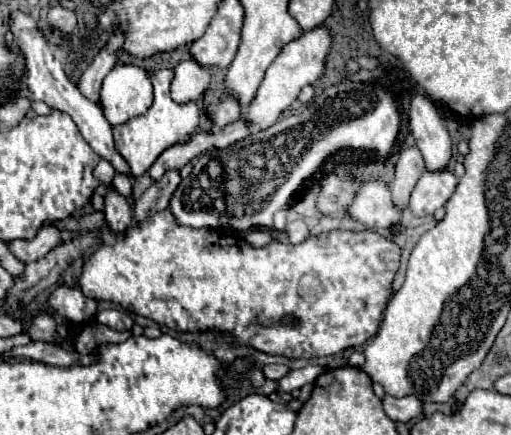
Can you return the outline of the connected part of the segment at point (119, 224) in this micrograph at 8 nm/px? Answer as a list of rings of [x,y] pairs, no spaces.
[[[109,185],[109,191],[105,195],[105,221],[109,223],[113,233],[121,233],[129,225],[133,225],[131,203],[113,185]]]

